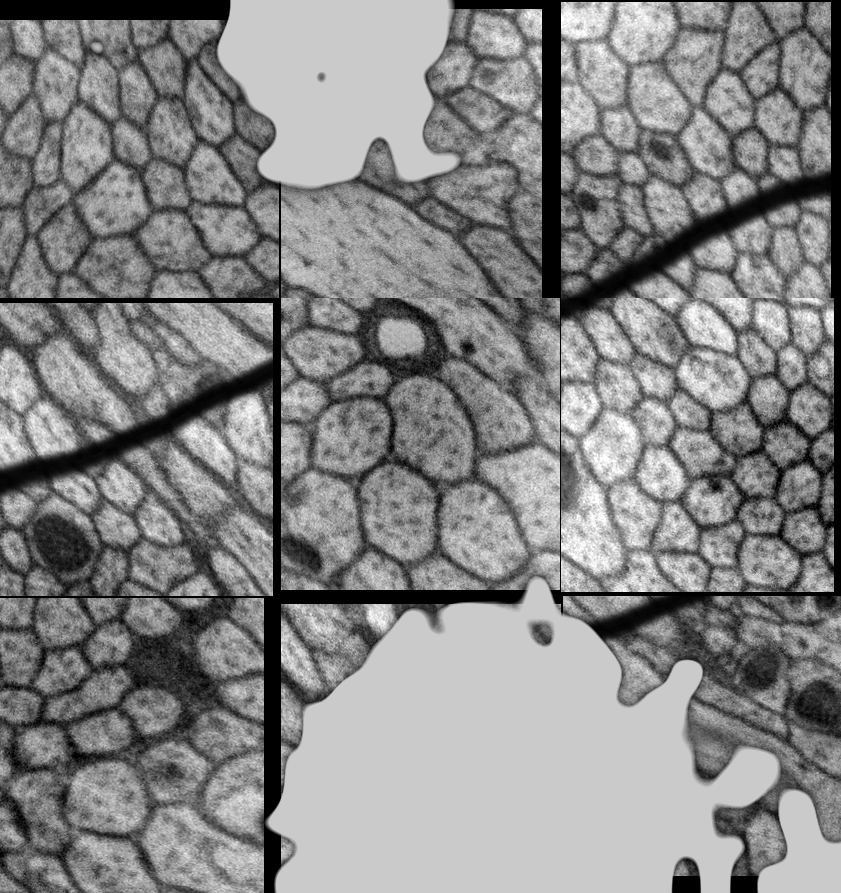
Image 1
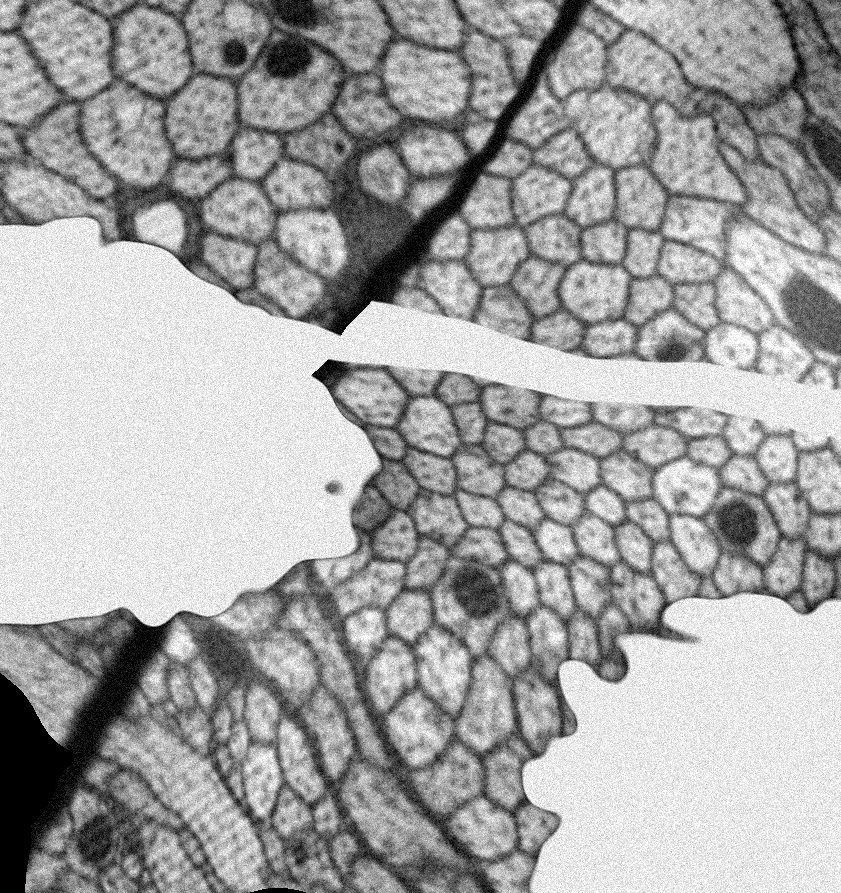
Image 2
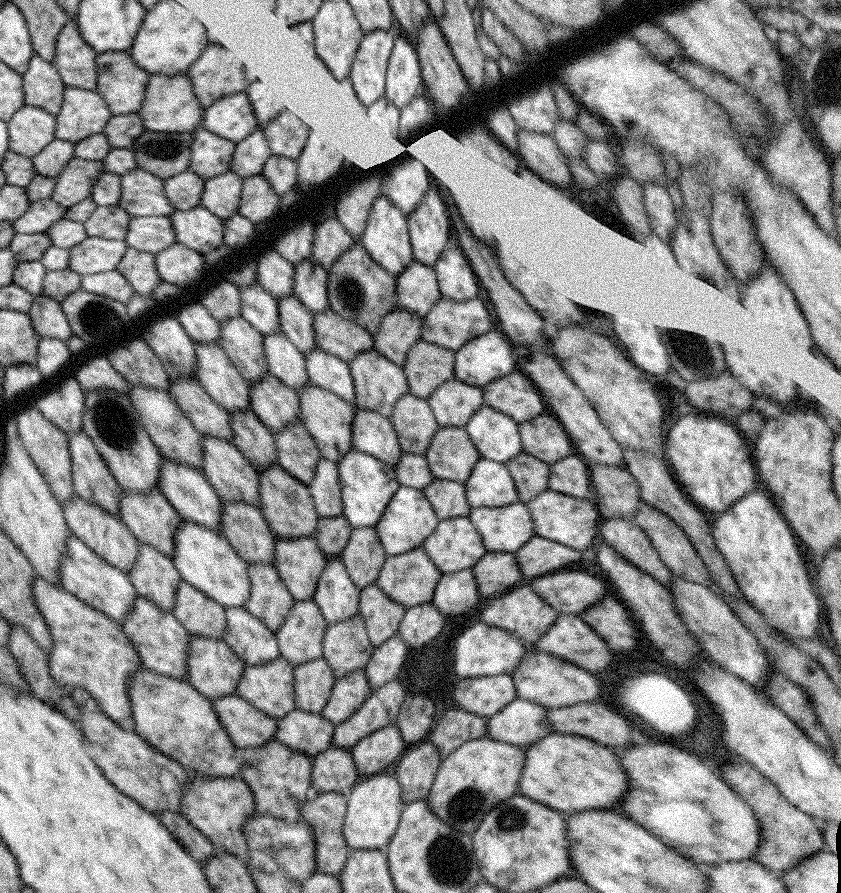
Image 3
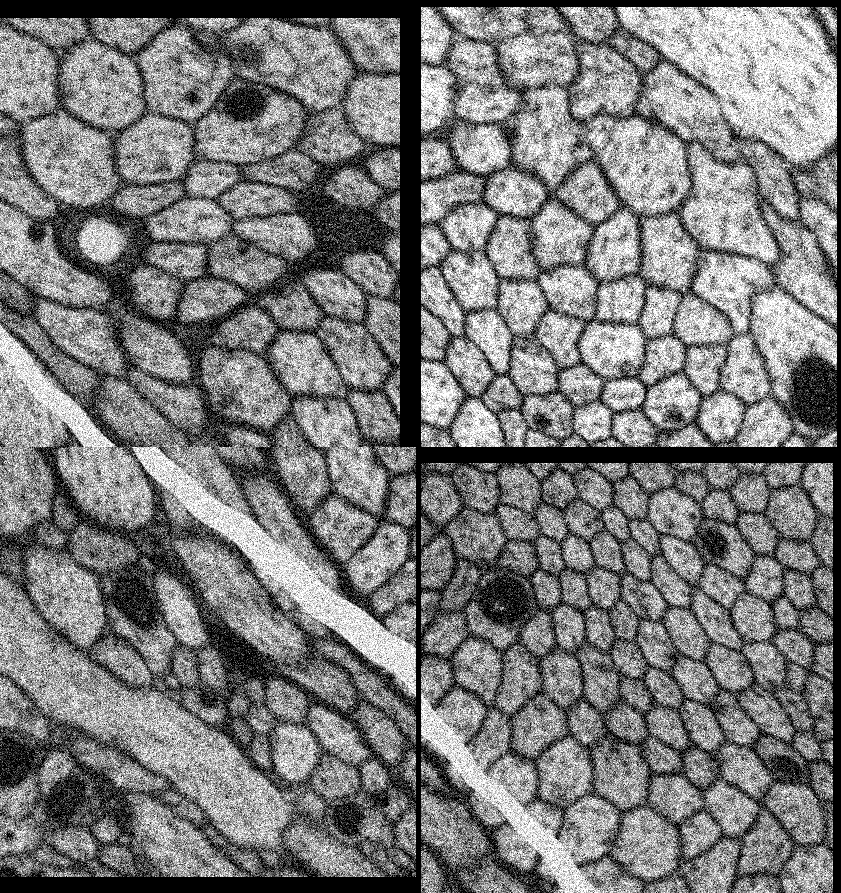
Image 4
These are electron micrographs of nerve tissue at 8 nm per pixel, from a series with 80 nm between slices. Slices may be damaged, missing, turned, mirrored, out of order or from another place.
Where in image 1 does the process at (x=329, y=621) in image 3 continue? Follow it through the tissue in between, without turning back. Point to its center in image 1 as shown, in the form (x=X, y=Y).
(x=32, y=284)

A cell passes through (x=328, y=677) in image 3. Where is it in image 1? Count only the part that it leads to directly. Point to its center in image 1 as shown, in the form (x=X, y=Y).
(x=21, y=659)

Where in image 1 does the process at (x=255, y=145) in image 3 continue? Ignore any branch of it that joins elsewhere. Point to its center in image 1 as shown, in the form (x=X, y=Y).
(x=750, y=150)

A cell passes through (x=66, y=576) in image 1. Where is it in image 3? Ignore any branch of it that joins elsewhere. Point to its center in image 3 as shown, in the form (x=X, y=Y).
(x=358, y=288)

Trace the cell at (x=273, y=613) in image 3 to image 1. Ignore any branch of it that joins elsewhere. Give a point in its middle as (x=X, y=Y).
(x=819, y=584)

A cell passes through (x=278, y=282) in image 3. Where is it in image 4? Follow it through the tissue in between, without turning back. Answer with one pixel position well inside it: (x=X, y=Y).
(x=572, y=586)

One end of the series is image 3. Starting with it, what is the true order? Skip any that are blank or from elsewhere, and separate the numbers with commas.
3, 2, 4, 1

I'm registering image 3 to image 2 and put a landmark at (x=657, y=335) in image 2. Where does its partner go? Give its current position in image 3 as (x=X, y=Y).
(x=128, y=455)

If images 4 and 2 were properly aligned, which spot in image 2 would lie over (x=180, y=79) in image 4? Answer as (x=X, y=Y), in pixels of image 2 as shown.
(x=232, y=34)

